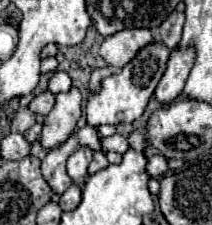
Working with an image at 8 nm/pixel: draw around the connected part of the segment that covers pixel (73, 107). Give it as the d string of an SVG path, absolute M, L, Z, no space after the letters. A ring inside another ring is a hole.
M76 86L64 94L56 94L56 104L52 112L44 118L44 128L40 144L44 148L56 148L68 140L76 122L82 114L82 94Z

